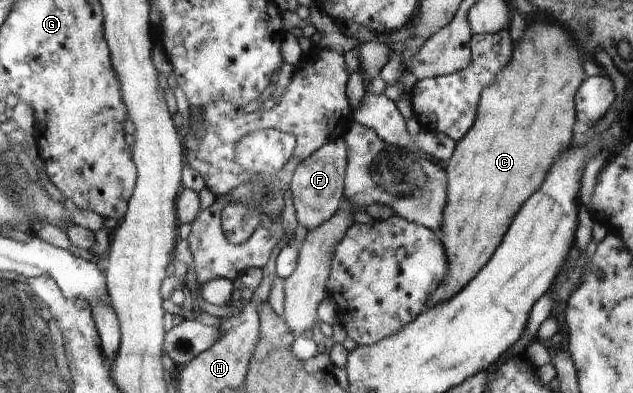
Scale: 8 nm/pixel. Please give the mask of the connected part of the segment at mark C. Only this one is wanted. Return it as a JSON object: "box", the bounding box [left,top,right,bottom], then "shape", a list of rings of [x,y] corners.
{"box":[428,20,584,308],"shape":[[[548,20],[529,22],[522,37],[516,42],[516,54],[511,54],[510,66],[504,66],[496,76],[498,86],[488,86],[484,98],[480,98],[480,118],[475,118],[472,134],[468,132],[455,146],[454,152],[443,166],[452,178],[452,206],[448,206],[448,226],[440,230],[444,234],[443,245],[449,258],[448,278],[429,297],[428,308],[458,294],[500,246],[512,218],[520,206],[542,186],[548,168],[556,162],[560,152],[572,144],[574,96],[584,82],[582,60],[568,34],[558,24]]]}

